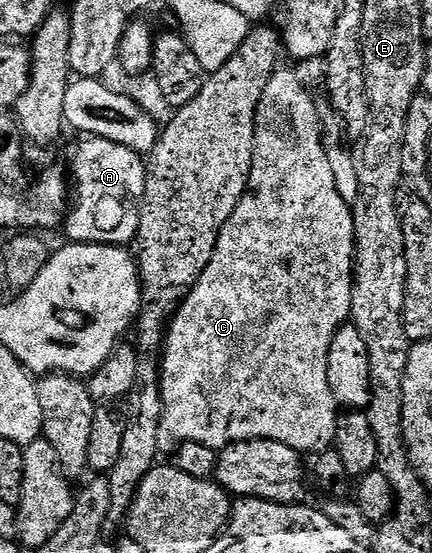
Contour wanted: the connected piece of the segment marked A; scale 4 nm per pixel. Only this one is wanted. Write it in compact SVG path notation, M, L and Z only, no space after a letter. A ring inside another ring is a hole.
M91 137L80 141L72 155L70 167L70 206L64 216L62 231L68 234L67 242L98 243L106 247L127 248L138 233L140 220L140 199L144 196L145 160L137 153L125 147L116 147L112 141Z

